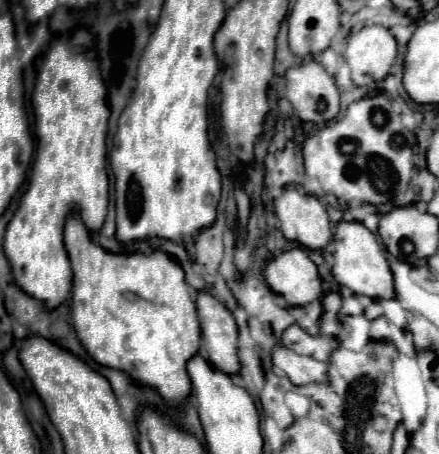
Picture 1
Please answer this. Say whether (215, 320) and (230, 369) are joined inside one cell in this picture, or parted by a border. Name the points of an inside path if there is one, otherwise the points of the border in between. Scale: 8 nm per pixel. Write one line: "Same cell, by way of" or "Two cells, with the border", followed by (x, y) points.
Same cell, by way of (217, 345)

